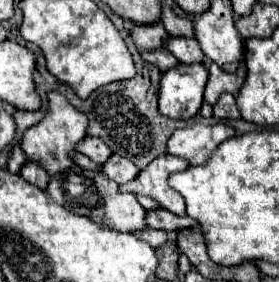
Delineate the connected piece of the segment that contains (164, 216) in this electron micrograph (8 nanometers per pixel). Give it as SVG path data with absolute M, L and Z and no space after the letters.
M158 208L158 210L152 210L148 212L146 216L146 222L150 228L156 228L156 230L172 230L172 232L178 232L178 230L184 230L184 228L196 228L198 222L192 220L190 216L176 216L164 208Z

